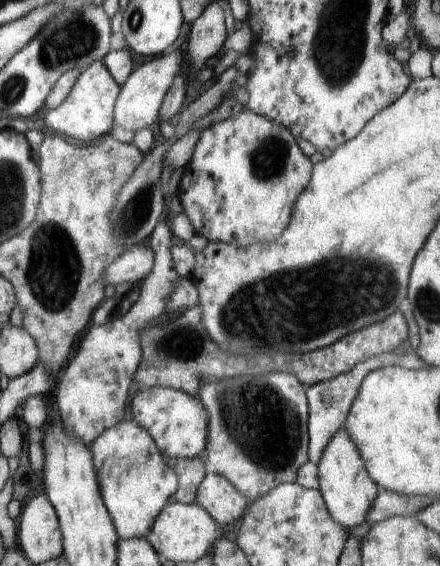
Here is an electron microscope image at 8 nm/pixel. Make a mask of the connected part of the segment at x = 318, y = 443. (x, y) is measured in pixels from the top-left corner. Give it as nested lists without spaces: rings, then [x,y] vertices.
[[[387,352],[374,356],[374,358],[368,358],[366,362],[358,362],[348,374],[340,374],[336,378],[331,378],[327,381],[320,381],[316,384],[312,384],[306,387],[306,396],[309,406],[309,417],[308,417],[308,434],[309,441],[307,444],[307,457],[309,462],[318,464],[322,458],[322,454],[326,446],[328,446],[332,436],[343,428],[348,418],[348,412],[352,408],[352,403],[358,396],[358,390],[360,385],[370,371],[376,370],[386,366],[392,366],[396,364],[396,355],[393,352]]]

